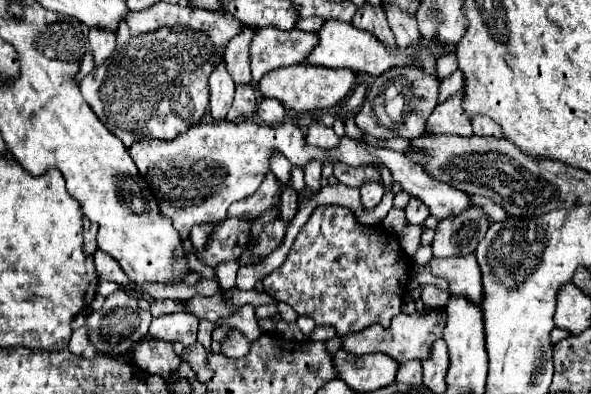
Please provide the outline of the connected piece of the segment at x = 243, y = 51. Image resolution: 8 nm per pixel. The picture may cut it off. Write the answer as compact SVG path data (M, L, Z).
M247 27L243 33L239 33L235 39L229 41L225 51L225 65L229 75L233 77L235 85L251 85L251 69L249 69L249 41L251 41L251 29Z

